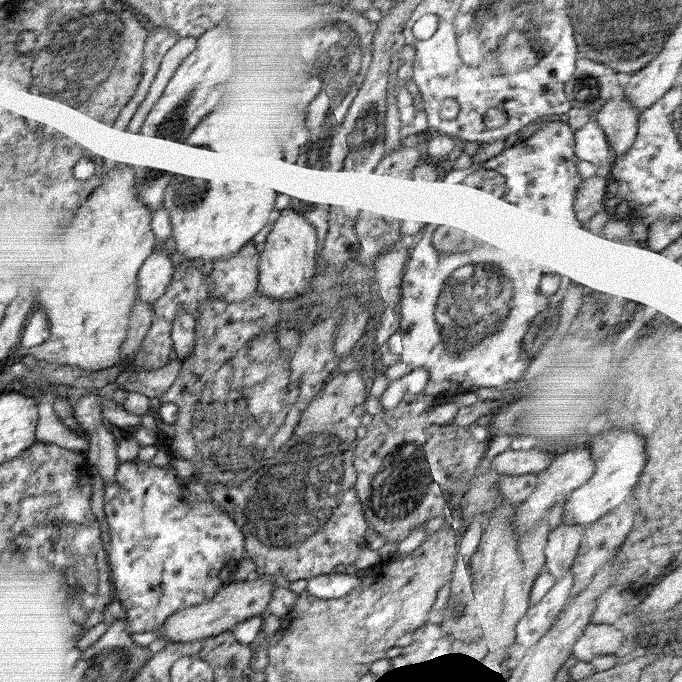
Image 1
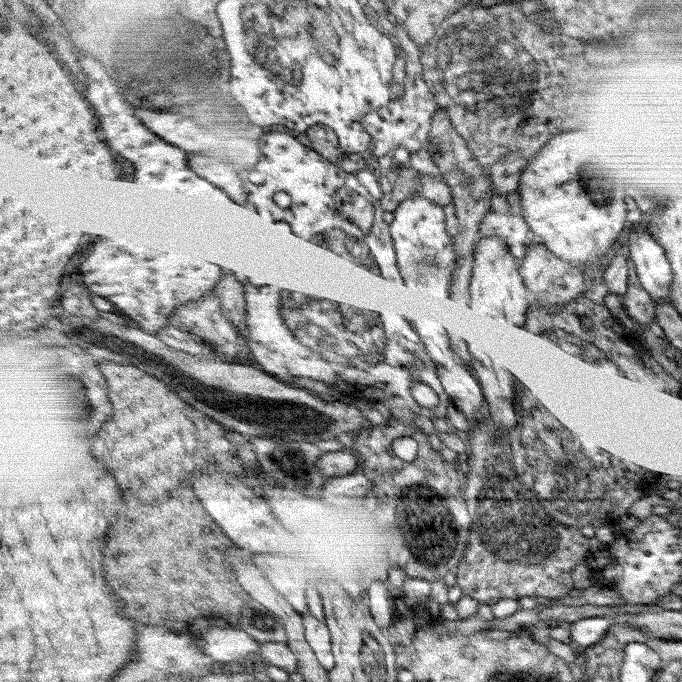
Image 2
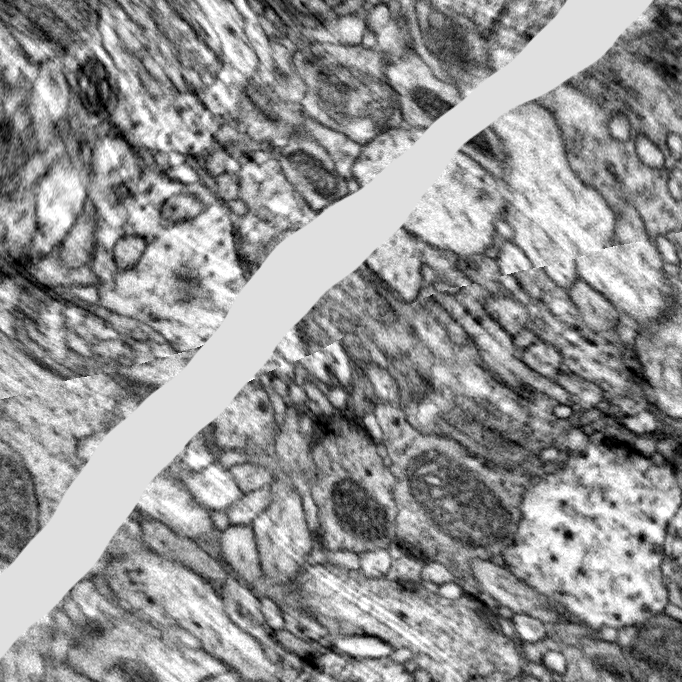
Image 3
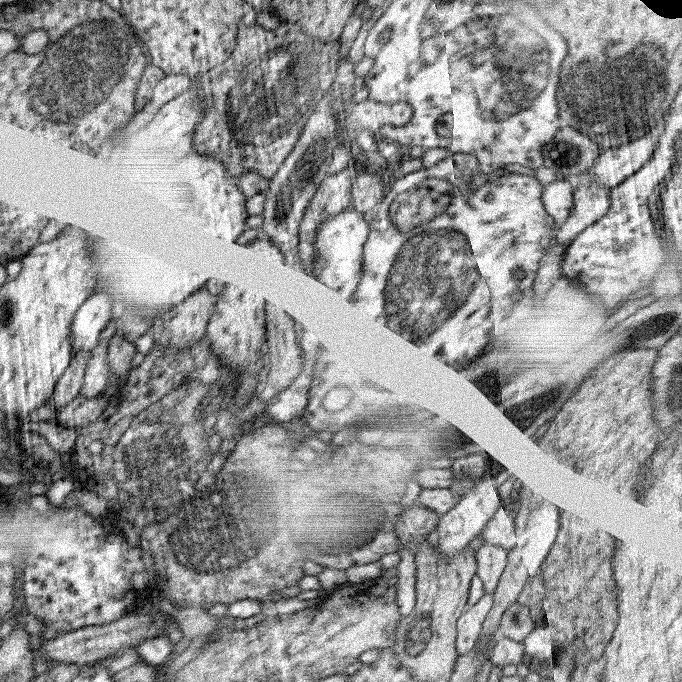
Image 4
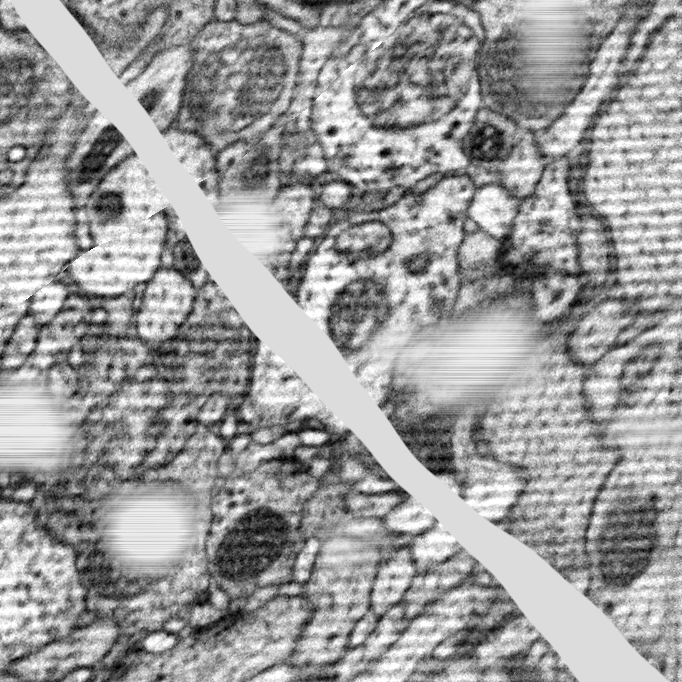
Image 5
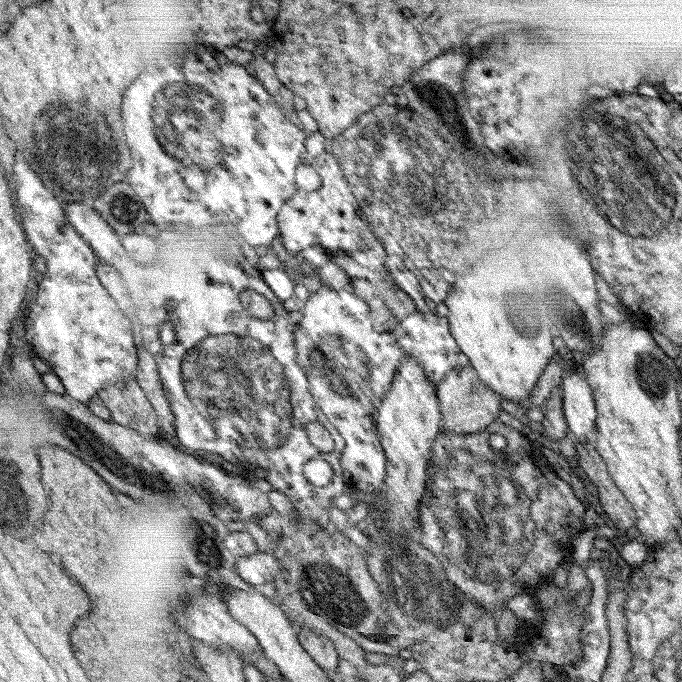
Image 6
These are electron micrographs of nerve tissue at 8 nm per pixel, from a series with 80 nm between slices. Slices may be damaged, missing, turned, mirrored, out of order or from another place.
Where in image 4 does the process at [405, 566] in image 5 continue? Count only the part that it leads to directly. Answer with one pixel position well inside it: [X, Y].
[489, 561]

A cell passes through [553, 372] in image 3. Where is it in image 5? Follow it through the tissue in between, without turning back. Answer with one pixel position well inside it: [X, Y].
[61, 379]

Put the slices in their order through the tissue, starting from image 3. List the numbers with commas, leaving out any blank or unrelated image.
3, 5, 1, 4, 2, 6

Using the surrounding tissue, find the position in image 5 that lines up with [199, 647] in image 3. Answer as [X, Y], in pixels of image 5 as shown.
[433, 659]

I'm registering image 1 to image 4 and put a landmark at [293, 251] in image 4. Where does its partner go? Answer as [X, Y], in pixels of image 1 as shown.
[323, 233]

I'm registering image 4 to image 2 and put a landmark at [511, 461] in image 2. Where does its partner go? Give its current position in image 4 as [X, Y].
[229, 464]

